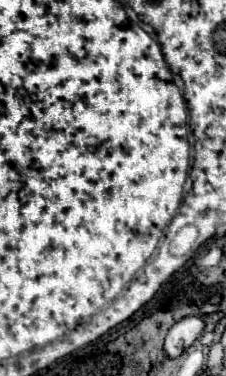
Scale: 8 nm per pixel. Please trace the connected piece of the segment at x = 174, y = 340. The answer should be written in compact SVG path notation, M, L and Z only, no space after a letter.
M188 316L176 322L166 336L166 344L164 344L166 354L170 358L178 358L186 348L190 348L196 342L196 338L204 332L204 326L206 324L202 316Z

